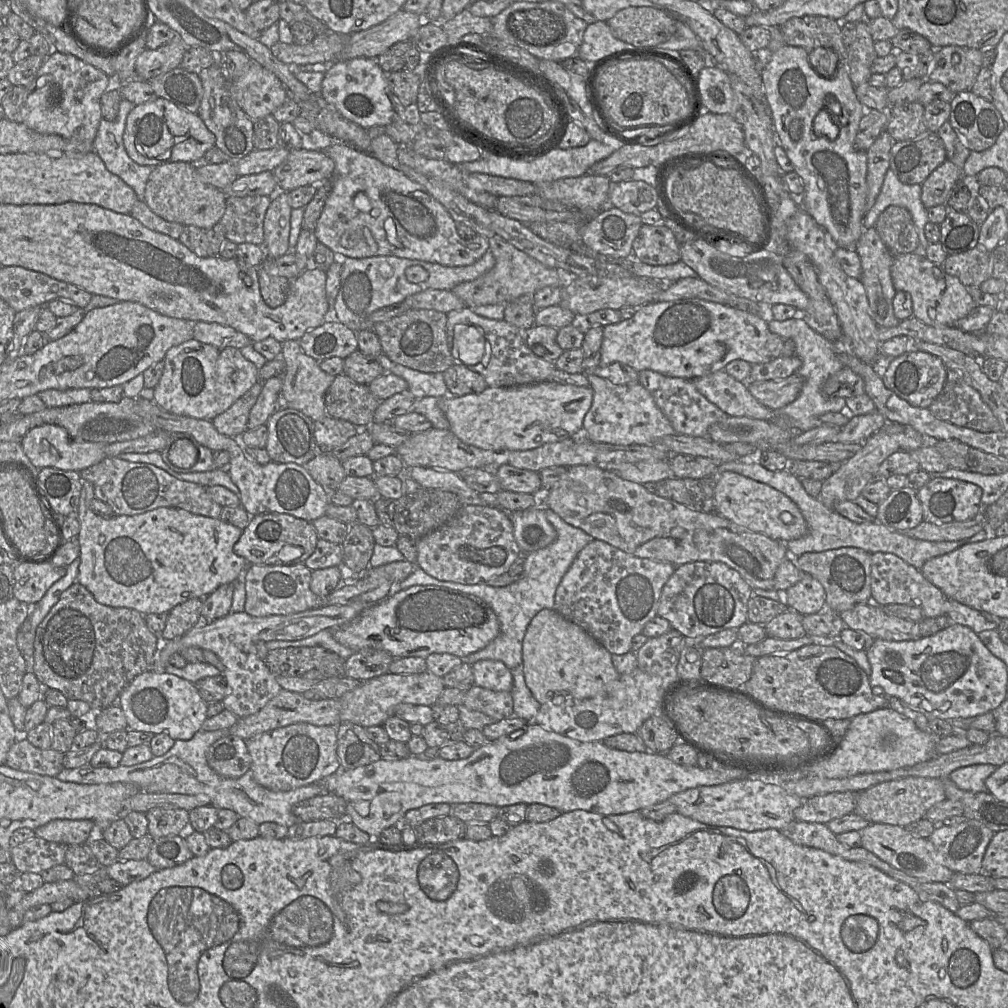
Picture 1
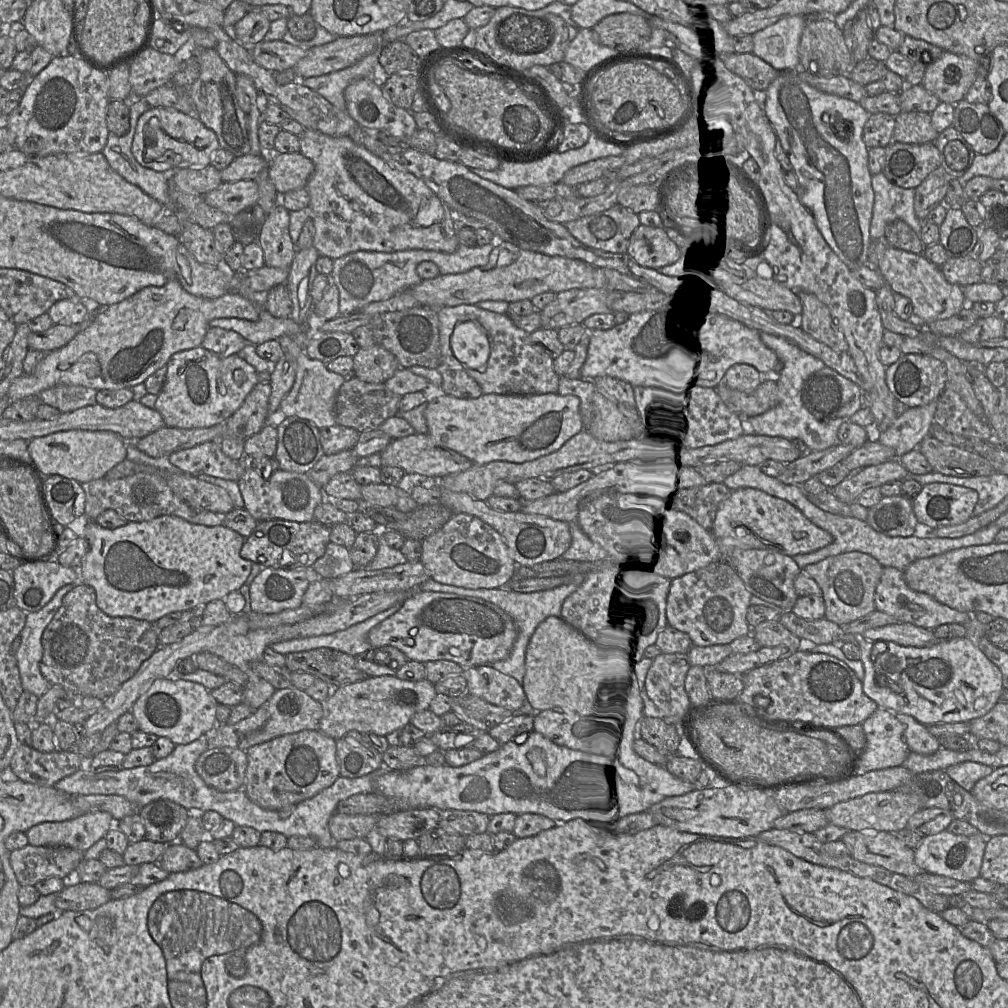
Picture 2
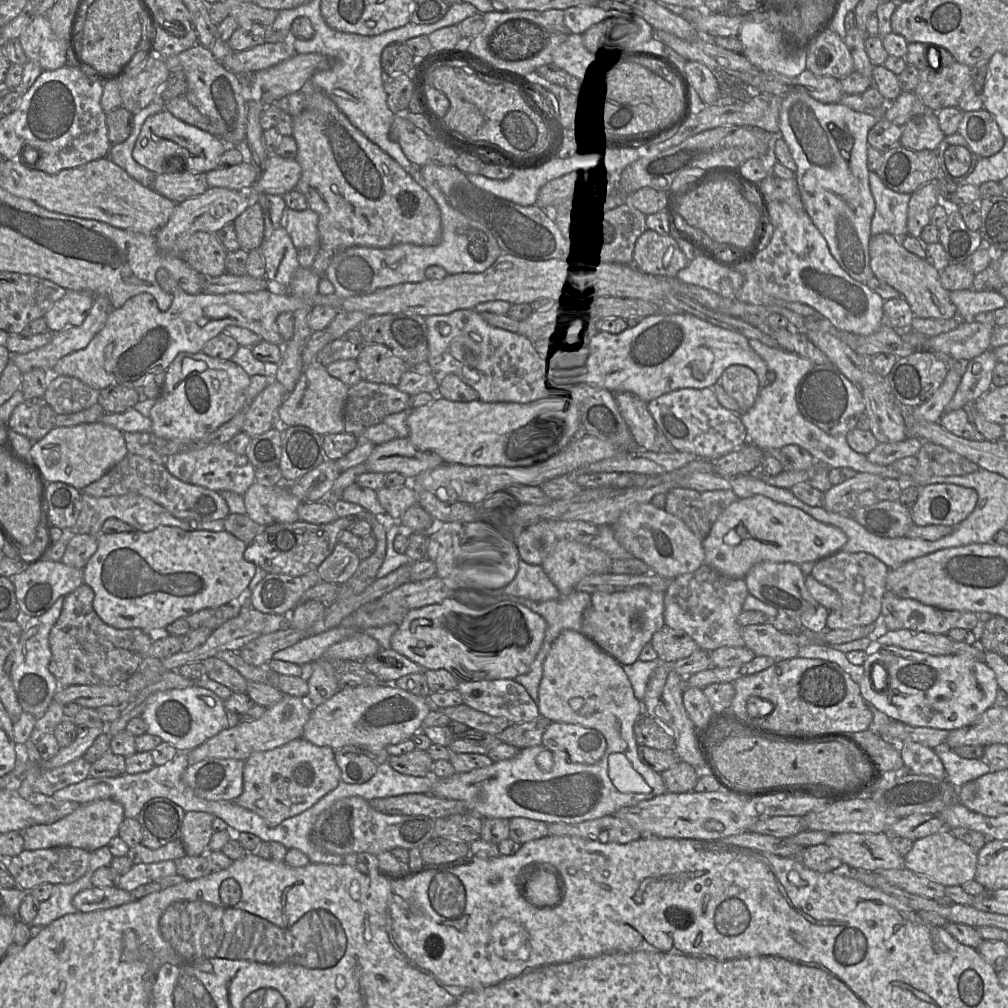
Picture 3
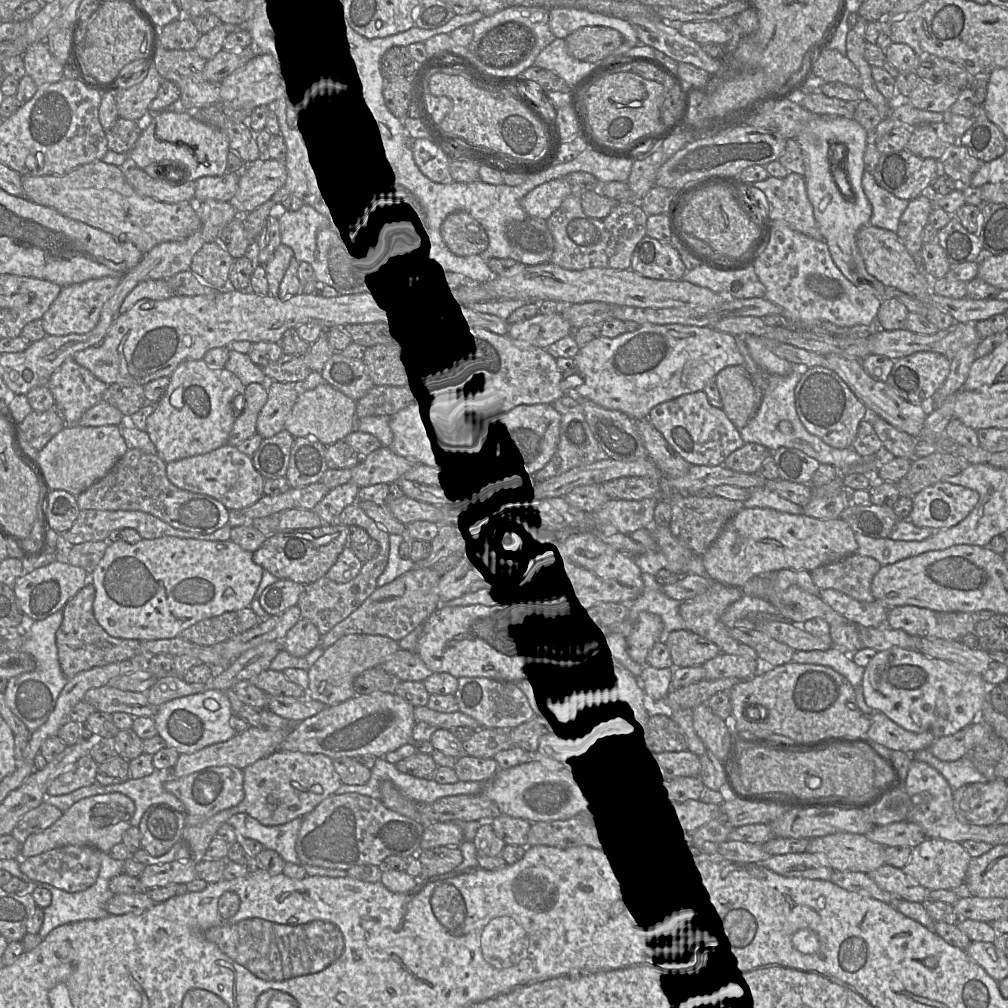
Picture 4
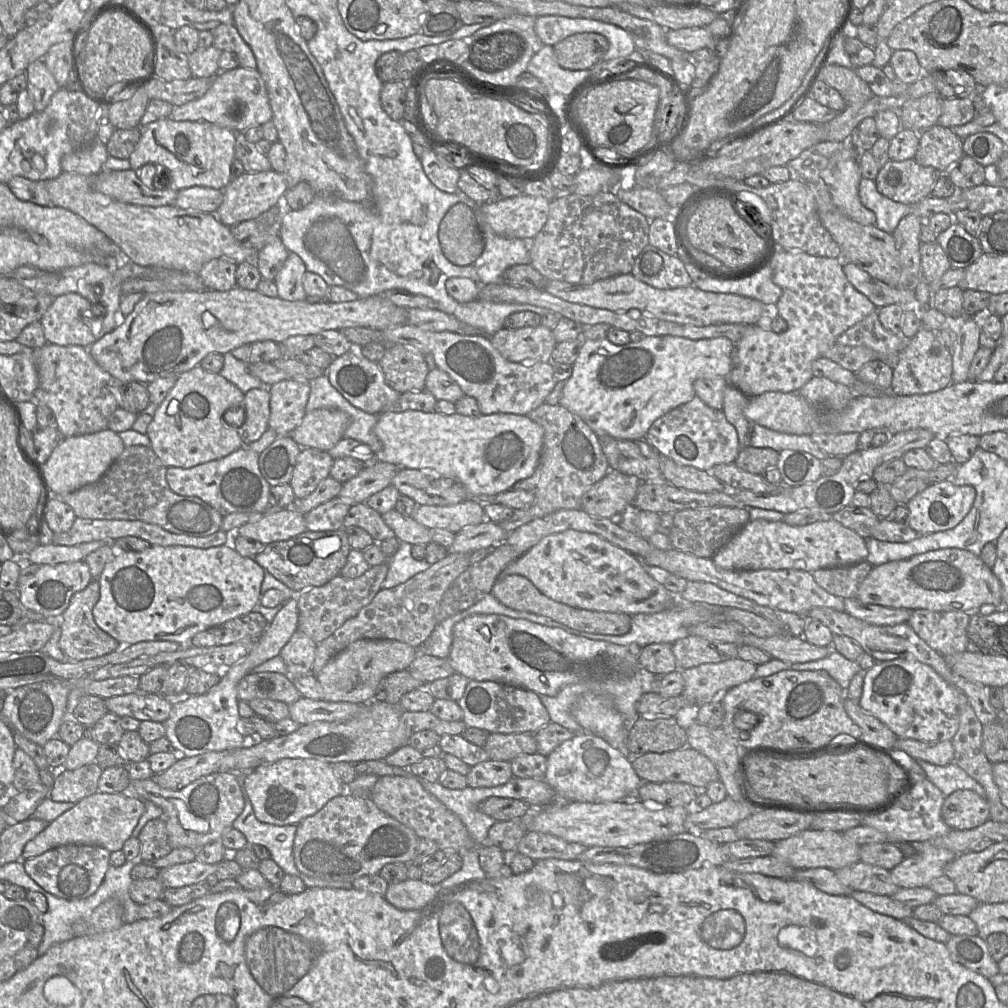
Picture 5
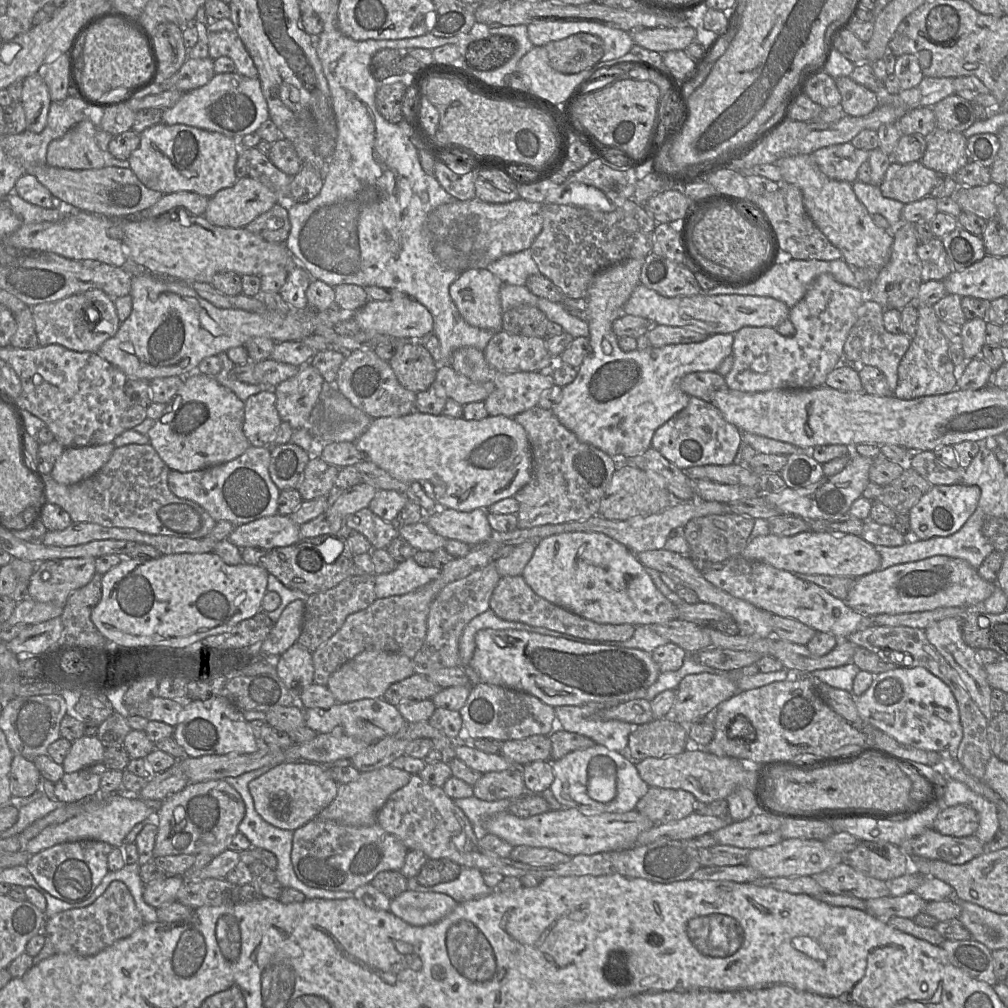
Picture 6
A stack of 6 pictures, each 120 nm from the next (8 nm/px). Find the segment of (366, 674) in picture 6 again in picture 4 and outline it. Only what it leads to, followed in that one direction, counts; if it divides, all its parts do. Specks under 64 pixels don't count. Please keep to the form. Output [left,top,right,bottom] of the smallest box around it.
[307,634,400,706]

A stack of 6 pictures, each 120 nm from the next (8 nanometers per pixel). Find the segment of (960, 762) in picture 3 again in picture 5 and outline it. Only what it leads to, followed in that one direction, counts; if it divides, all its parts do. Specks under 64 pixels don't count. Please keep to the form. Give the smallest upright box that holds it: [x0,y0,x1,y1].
[916,760,986,798]

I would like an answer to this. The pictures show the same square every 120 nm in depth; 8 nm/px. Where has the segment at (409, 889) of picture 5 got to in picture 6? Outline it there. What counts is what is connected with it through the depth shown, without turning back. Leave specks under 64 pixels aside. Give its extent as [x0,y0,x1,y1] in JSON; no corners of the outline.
[390,890,457,926]

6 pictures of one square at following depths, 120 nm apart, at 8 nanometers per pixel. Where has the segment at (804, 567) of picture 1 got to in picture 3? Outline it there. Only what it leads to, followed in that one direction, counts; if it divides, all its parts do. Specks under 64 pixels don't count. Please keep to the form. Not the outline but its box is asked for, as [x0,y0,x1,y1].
[809,551,889,630]

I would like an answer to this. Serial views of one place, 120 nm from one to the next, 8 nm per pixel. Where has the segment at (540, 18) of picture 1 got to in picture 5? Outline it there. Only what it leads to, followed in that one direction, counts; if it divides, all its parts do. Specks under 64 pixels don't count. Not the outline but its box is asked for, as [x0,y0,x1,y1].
[464,32,525,73]

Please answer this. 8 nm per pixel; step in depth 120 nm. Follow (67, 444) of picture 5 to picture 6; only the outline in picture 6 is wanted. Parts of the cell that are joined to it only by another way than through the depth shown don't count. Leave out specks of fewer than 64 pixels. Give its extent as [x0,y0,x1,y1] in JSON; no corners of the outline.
[49,443,115,485]

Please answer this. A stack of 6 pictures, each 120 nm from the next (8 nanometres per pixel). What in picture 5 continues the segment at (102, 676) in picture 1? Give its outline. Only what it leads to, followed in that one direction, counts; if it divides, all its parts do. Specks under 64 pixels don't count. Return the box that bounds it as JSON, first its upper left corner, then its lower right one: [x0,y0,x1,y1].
[59,578,121,661]

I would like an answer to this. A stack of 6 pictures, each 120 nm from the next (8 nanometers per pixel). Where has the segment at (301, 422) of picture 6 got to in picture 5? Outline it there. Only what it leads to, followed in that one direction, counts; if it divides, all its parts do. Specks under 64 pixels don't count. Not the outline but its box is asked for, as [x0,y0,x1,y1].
[268,380,310,437]

